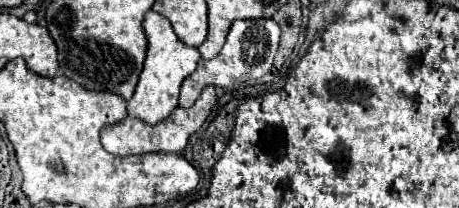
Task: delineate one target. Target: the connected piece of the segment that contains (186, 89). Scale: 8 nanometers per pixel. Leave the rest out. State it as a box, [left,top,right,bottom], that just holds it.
[180,19,280,109]

